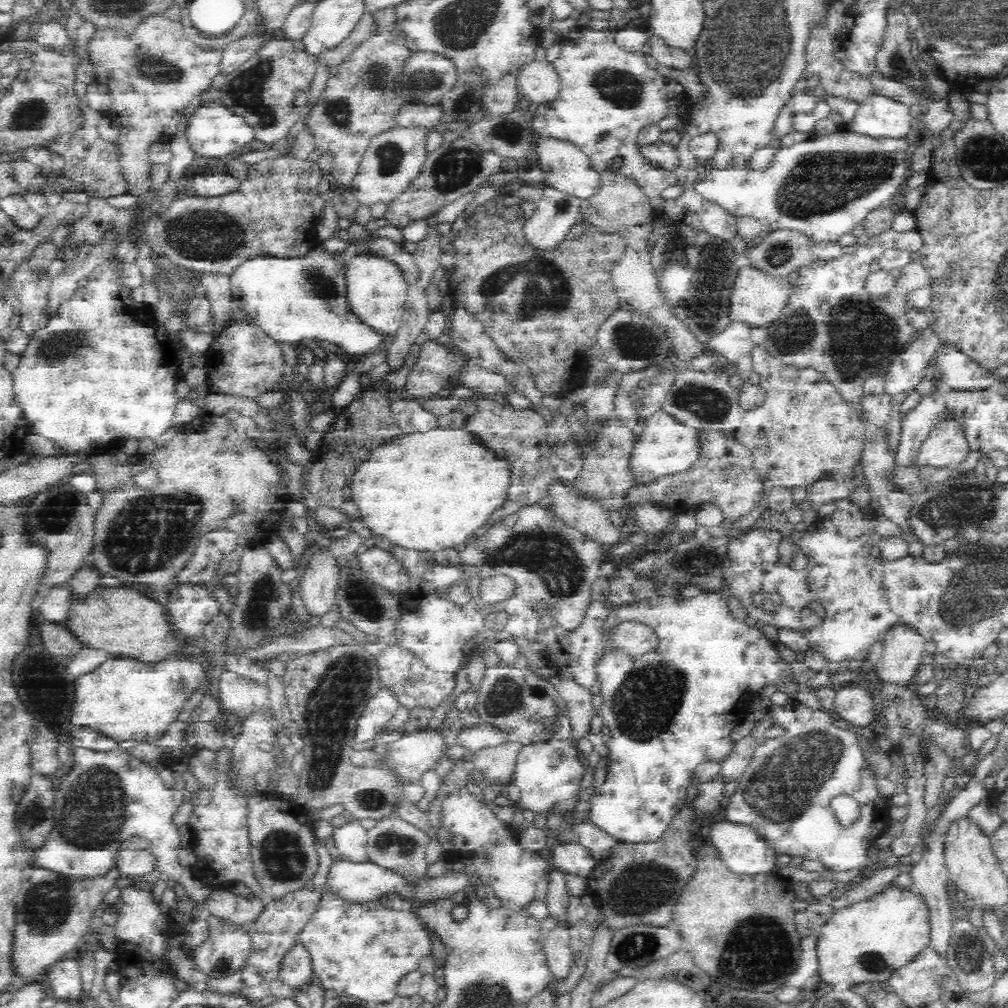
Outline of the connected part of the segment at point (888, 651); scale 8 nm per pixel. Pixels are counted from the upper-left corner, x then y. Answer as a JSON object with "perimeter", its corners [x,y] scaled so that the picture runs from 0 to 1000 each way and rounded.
{"perimeter":[[[891,620],[876,636],[876,651],[864,662],[864,670],[874,678],[895,682],[907,681],[913,663],[913,652],[918,647],[919,635],[907,624]]]}

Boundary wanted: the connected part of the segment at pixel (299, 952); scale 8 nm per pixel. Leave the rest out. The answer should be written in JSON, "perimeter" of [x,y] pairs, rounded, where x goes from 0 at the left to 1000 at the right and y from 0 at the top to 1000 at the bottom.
{"perimeter":[[[295,937],[285,944],[278,955],[275,970],[291,982],[312,970],[308,947],[300,938]]]}

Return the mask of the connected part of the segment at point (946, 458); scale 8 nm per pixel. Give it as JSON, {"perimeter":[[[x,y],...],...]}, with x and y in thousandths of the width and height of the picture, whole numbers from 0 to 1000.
{"perimeter":[[[936,418],[919,434],[908,450],[907,461],[939,464],[942,460],[952,460],[960,452],[962,445],[955,432],[954,422],[945,418]]]}

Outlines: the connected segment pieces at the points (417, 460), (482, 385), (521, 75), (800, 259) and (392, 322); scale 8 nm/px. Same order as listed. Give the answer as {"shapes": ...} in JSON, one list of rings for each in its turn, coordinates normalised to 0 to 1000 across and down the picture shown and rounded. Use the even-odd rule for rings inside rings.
{"shapes":[[[[433,425],[426,429],[399,431],[373,444],[349,472],[347,495],[354,502],[355,516],[370,531],[383,534],[390,542],[413,548],[435,548],[468,536],[502,494],[506,482],[505,462],[476,442],[466,430]]],[[[474,361],[460,363],[456,373],[454,373],[454,379],[458,384],[476,386],[480,390],[504,390],[509,388],[509,383],[507,383],[504,375],[496,370],[483,368]]],[[[547,57],[536,61],[530,59],[514,71],[513,88],[516,96],[525,99],[528,105],[548,101],[554,95],[556,86],[557,79]]],[[[776,227],[761,232],[752,244],[748,244],[739,249],[739,253],[744,258],[744,265],[758,273],[768,275],[768,277],[780,277],[787,270],[794,269],[801,262],[804,262],[809,255],[806,250],[806,237],[803,237],[795,230]]],[[[355,251],[343,261],[343,298],[348,312],[371,329],[391,331],[398,322],[403,306],[404,281],[397,267],[382,256]]]]}

